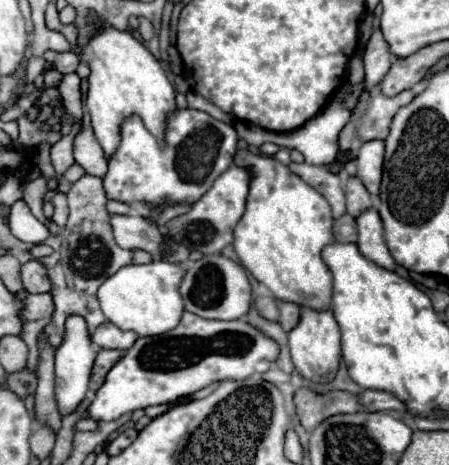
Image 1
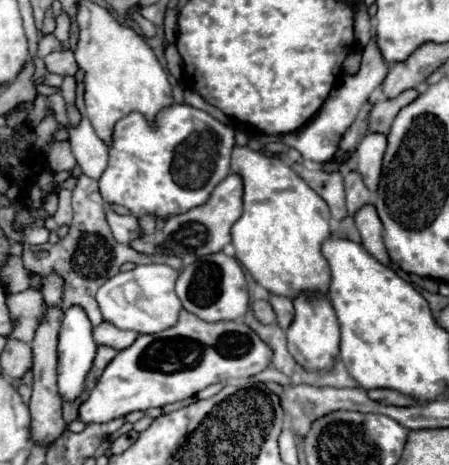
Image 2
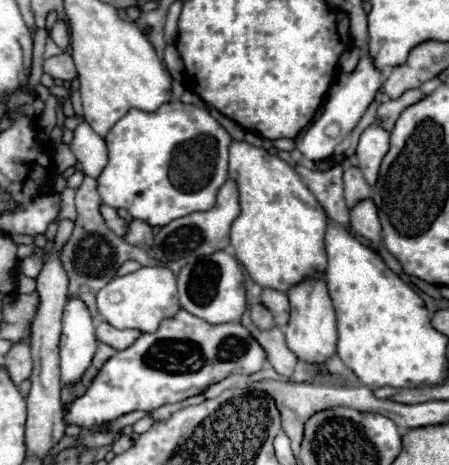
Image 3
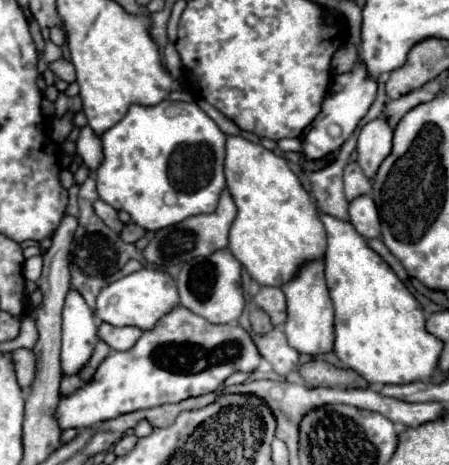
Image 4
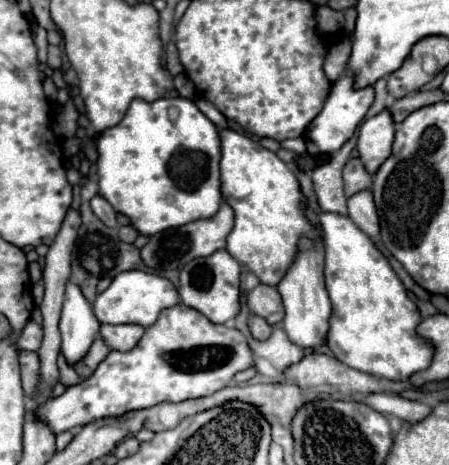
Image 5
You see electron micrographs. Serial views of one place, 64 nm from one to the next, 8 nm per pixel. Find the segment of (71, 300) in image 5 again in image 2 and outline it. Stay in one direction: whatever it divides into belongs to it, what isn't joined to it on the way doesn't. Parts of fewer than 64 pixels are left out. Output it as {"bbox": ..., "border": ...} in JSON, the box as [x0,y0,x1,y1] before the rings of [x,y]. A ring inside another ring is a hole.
{"bbox":[58,306,96,400],"border":[[[72,306],[64,312],[64,320],[60,326],[60,342],[58,342],[58,390],[62,400],[76,400],[84,392],[86,374],[92,368],[92,360],[96,356],[96,342],[92,338],[92,324],[86,312],[80,306]]]}

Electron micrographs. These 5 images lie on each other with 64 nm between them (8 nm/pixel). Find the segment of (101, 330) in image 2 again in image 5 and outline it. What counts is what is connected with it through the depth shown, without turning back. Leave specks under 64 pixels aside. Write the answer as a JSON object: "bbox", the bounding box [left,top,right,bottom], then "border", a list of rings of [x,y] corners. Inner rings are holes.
{"bbox":[100,324,144,350],"border":[[[102,324],[100,326],[100,336],[106,340],[108,348],[112,350],[132,350],[138,340],[142,338],[144,328],[138,324],[122,324],[122,326],[112,326],[112,324]]]}

